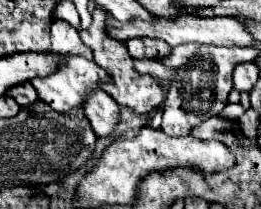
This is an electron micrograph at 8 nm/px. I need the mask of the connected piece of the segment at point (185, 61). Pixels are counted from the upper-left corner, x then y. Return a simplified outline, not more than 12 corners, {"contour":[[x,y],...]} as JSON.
{"contour":[[178,45],[170,53],[158,59],[162,65],[178,69],[190,67],[198,45]]}

